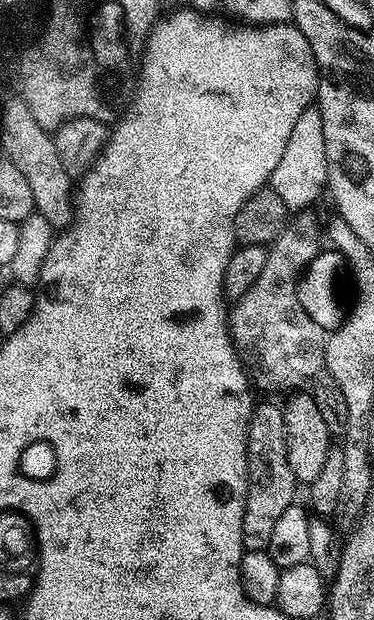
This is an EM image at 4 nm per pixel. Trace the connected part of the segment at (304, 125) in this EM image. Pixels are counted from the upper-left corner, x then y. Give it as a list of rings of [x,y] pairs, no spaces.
[[[313,105],[298,117],[294,129],[290,129],[290,141],[286,141],[286,149],[278,161],[278,169],[274,169],[270,185],[278,197],[282,197],[282,205],[286,205],[289,212],[304,213],[307,207],[312,207],[320,199],[320,194],[325,194],[328,185],[328,158],[326,157],[326,133],[322,129],[322,113],[319,106]]]

